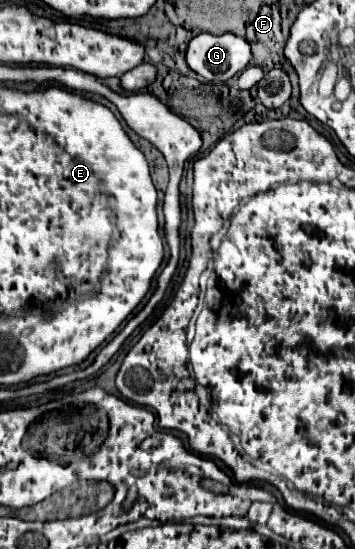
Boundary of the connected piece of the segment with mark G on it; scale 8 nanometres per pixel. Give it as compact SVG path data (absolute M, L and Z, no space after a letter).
M200 33L188 43L186 61L206 81L226 83L252 63L252 49L244 37L234 33Z

